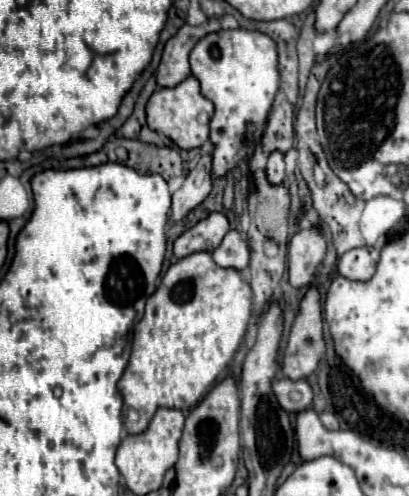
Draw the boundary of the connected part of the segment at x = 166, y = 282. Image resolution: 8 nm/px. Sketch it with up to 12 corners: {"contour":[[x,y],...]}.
{"contour":[[210,252],[168,268],[134,328],[122,418],[188,412],[248,328]]}

